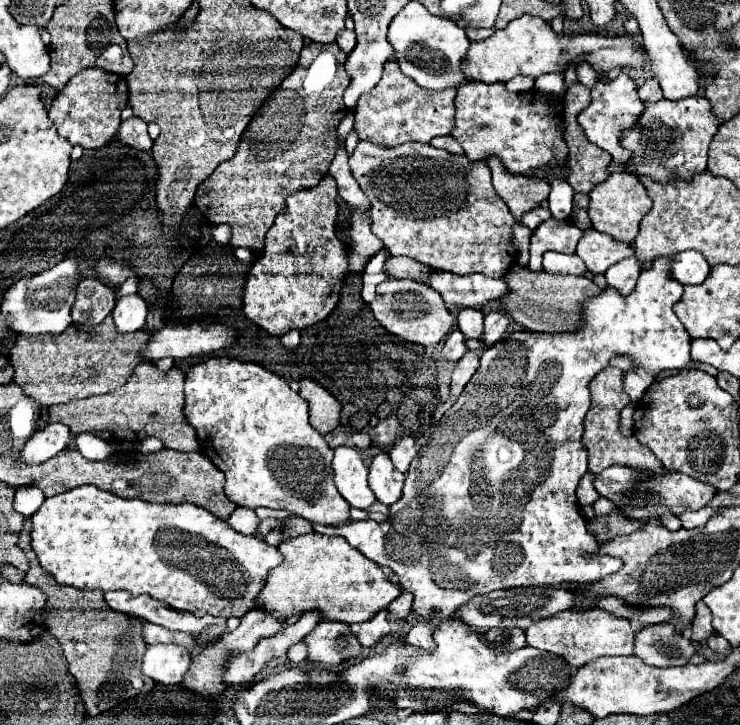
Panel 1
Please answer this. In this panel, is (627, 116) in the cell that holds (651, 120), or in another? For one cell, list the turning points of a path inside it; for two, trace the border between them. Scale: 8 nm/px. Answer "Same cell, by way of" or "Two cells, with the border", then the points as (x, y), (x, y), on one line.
Two cells, with the border (625, 172), (626, 163), (632, 158), (632, 154), (629, 149), (622, 147), (621, 138), (624, 131), (637, 127), (640, 117), (644, 112), (645, 104)

